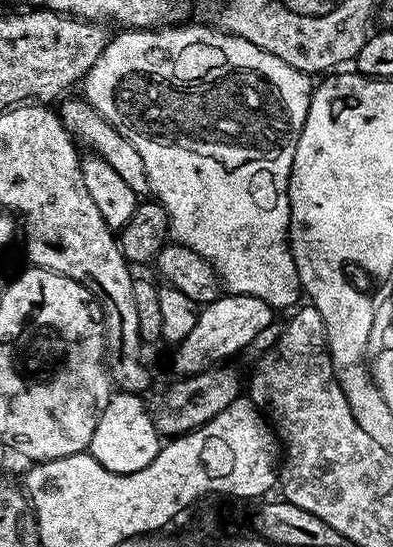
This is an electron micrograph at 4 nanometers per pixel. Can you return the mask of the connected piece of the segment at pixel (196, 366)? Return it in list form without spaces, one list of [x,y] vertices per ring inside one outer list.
[[[219,294],[217,299],[205,304],[199,310],[198,320],[192,333],[185,342],[177,344],[174,355],[174,367],[179,376],[198,375],[201,371],[225,364],[233,355],[238,355],[249,348],[256,335],[268,329],[268,325],[275,322],[276,315],[270,308],[271,304],[260,297],[251,295]]]

